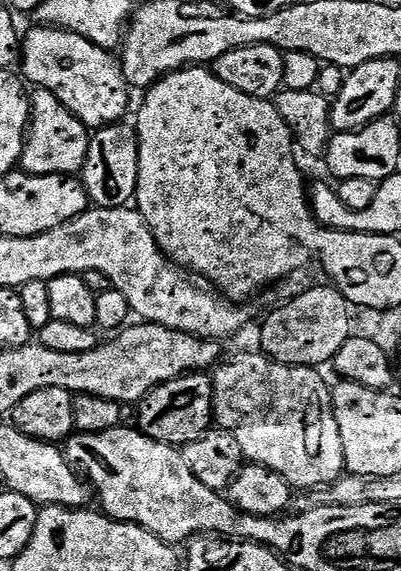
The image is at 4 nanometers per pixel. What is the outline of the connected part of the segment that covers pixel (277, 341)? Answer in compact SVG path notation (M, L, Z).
M335 286L312 287L301 293L297 299L280 307L264 323L260 331L259 350L277 363L286 363L290 367L319 368L319 363L331 364L338 349L352 338L352 315L350 304Z

